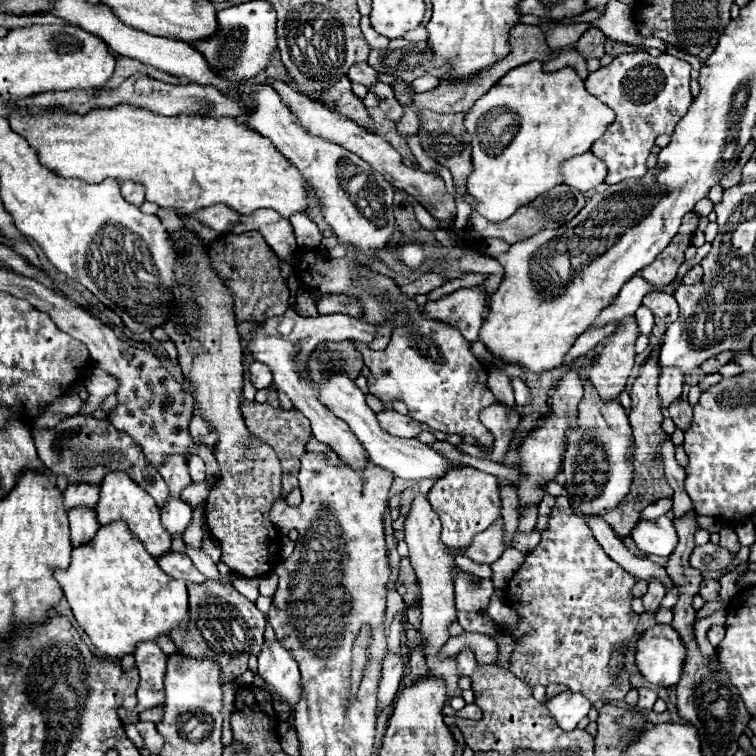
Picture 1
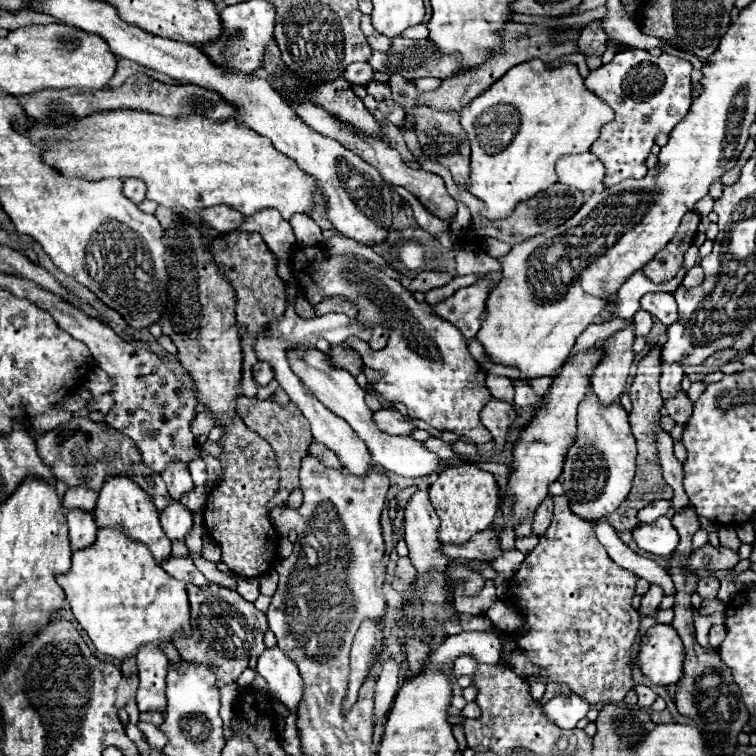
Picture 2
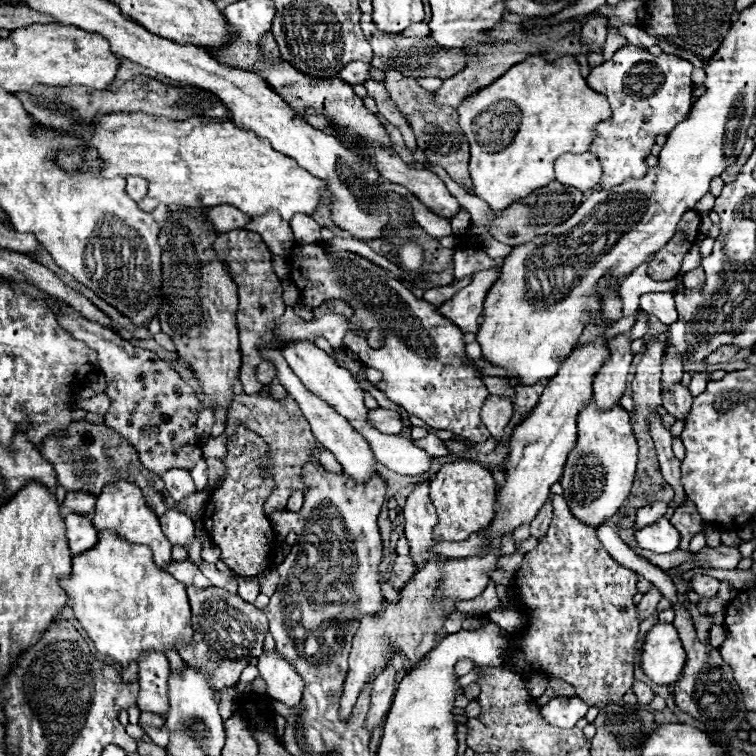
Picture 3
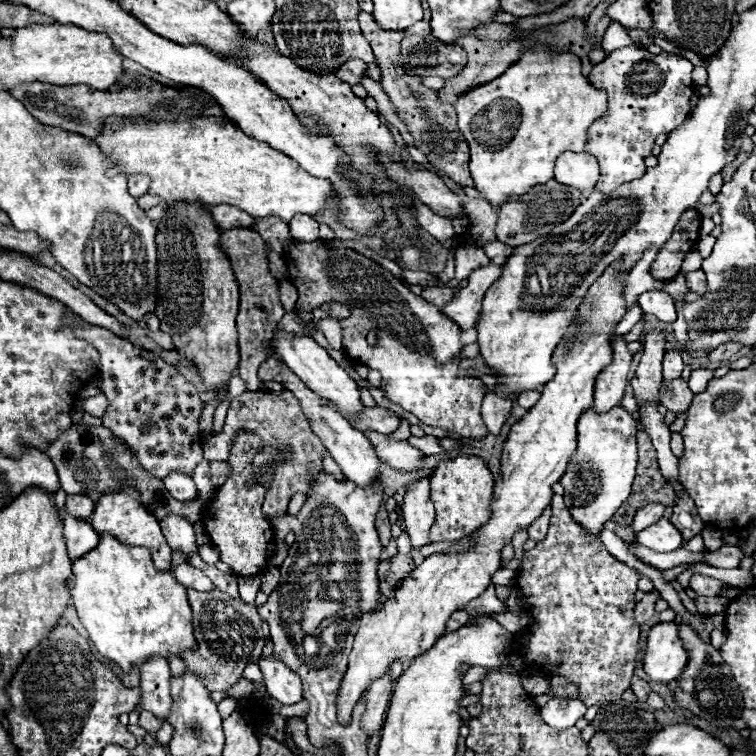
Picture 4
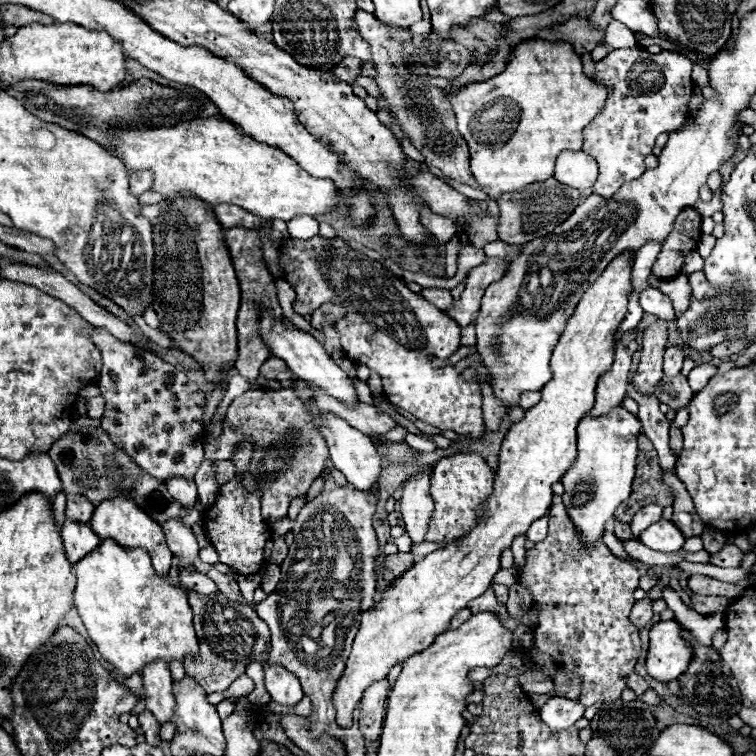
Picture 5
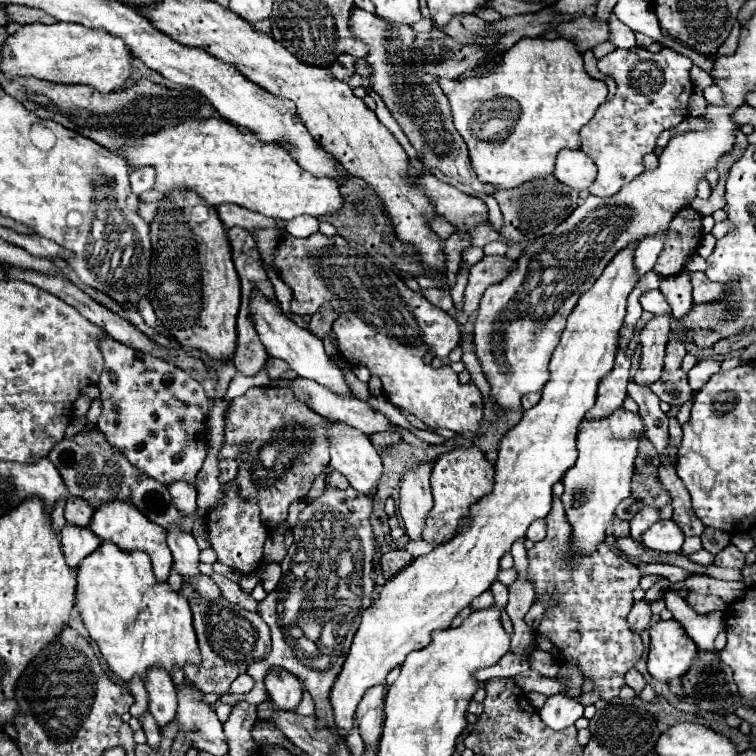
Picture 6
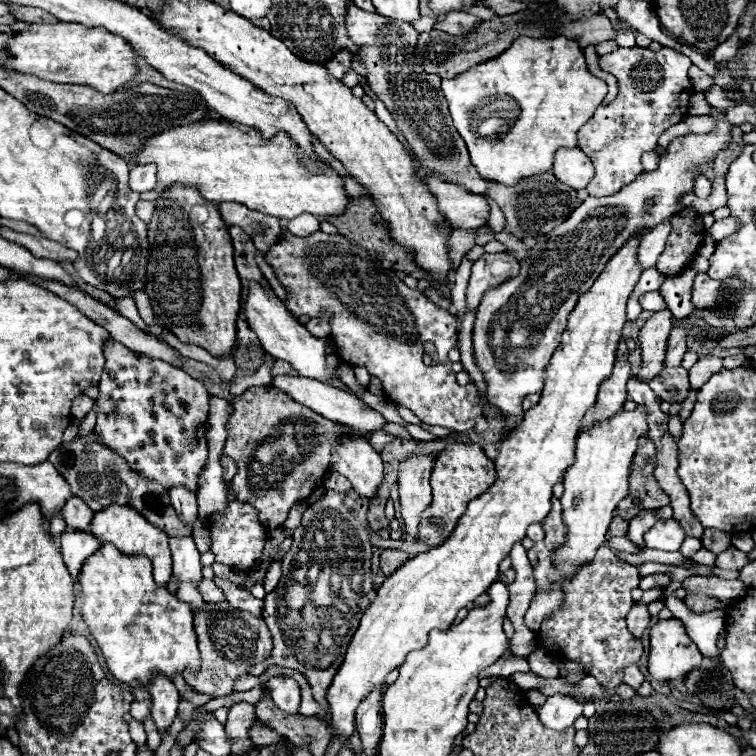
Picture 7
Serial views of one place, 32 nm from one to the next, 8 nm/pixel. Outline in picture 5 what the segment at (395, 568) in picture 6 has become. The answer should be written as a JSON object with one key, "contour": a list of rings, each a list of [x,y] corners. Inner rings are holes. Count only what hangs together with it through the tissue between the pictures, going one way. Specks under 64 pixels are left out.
{"contour":[[[396,552],[388,554],[384,558],[384,580],[396,580],[400,572],[406,572],[414,564],[414,558],[410,552]]]}

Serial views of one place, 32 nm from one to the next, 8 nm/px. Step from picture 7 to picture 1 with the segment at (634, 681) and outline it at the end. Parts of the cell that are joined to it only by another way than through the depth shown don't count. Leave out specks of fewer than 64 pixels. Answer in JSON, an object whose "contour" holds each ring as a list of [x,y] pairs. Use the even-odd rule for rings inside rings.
{"contour":[[[638,688],[638,708],[644,708],[644,710],[652,710],[652,706],[654,706],[654,702],[658,700],[658,694],[654,692],[654,690],[650,690],[650,688]]]}

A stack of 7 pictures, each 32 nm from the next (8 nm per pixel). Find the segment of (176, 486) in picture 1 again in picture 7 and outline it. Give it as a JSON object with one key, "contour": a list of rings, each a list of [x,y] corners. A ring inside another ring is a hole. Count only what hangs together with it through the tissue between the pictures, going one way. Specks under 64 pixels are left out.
{"contour":[[[174,488],[170,492],[172,506],[178,514],[178,518],[184,524],[194,524],[198,520],[198,506],[196,506],[196,494],[186,488]]]}

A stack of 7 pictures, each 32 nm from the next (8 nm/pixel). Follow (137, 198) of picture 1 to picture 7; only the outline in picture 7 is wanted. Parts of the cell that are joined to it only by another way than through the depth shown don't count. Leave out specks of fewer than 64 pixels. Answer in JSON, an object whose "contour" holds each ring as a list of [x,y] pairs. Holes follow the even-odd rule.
{"contour":[[[136,164],[130,168],[130,188],[134,192],[148,192],[156,188],[156,166]]]}

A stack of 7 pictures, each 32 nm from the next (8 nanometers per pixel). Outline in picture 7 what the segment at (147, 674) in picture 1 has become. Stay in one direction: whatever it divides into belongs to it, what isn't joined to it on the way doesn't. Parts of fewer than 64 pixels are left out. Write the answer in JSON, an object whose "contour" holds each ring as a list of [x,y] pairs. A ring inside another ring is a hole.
{"contour":[[[154,676],[148,692],[152,696],[152,720],[156,722],[158,732],[166,734],[178,714],[180,694],[166,676]]]}

